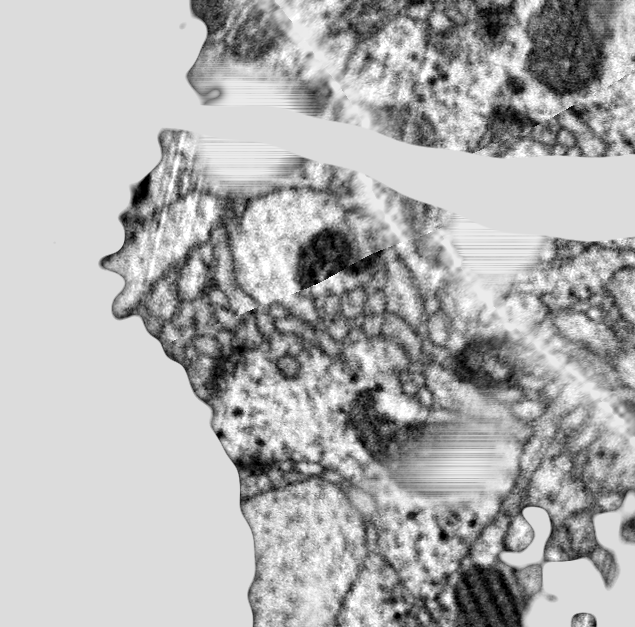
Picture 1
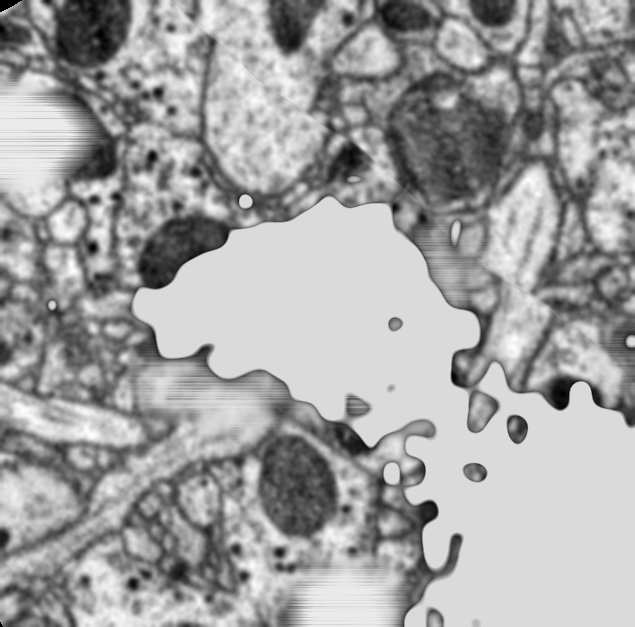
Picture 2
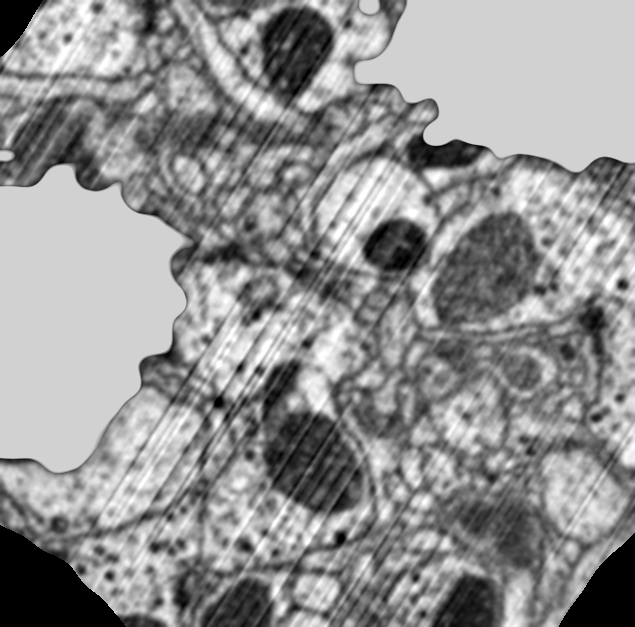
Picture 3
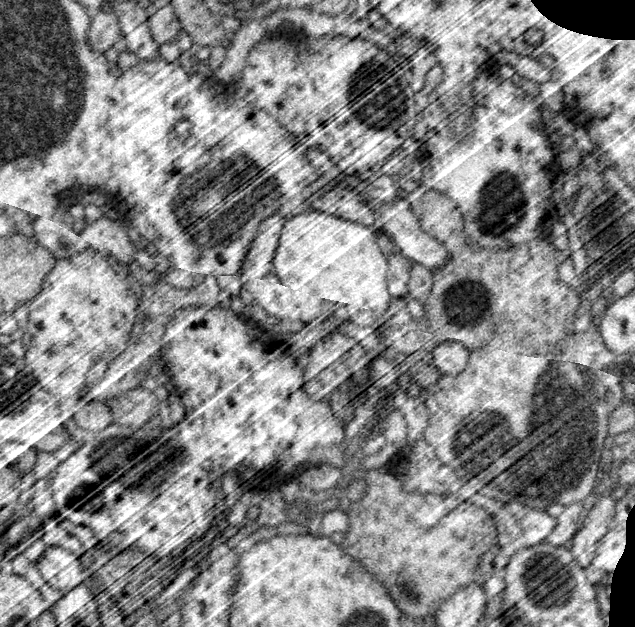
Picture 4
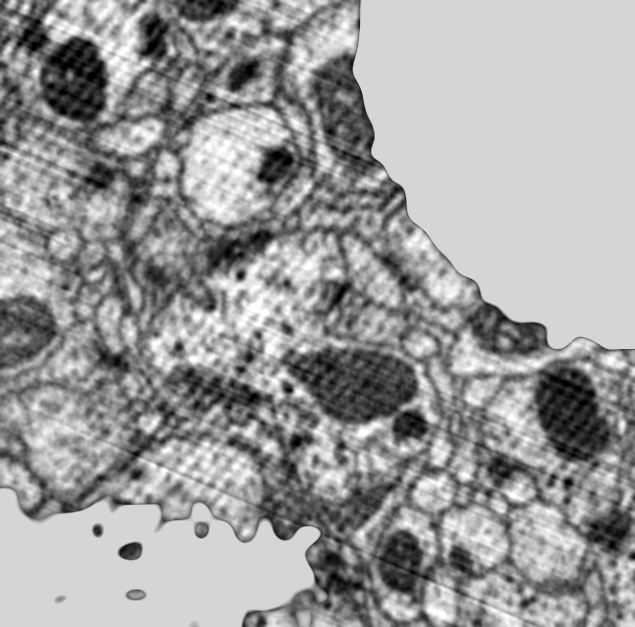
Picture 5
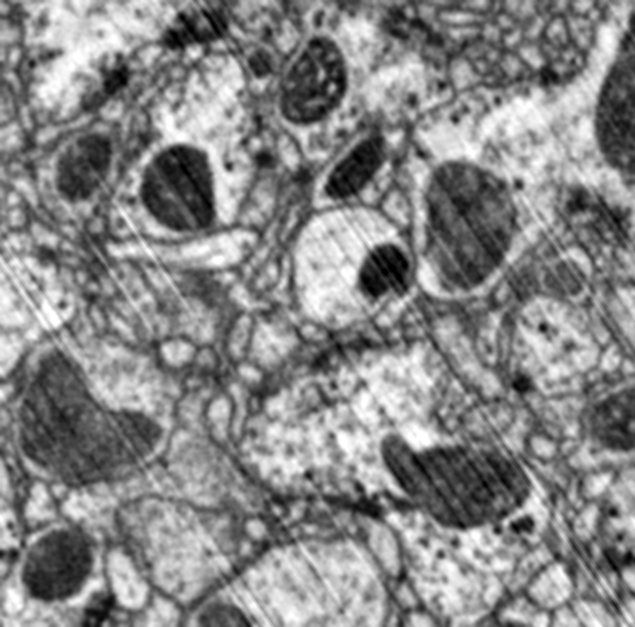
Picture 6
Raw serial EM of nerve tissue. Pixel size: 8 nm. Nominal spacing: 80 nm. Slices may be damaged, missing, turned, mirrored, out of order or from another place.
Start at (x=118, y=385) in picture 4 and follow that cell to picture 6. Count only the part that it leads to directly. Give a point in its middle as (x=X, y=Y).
(x=447, y=333)

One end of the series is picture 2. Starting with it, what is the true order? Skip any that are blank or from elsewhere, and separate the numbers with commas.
2, 1, 3, 6, 5, 4

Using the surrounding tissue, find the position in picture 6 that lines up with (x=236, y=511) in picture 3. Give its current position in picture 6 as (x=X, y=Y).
(x=444, y=575)

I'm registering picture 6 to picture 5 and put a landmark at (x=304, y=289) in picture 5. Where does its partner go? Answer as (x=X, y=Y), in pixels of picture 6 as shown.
(x=411, y=391)

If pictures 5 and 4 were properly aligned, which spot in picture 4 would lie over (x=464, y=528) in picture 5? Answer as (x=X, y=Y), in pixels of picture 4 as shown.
(x=18, y=596)

